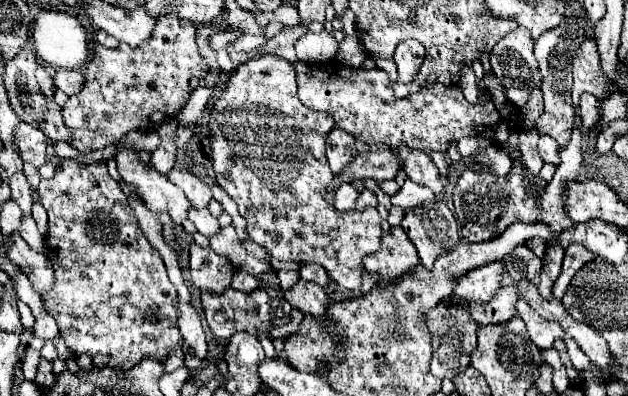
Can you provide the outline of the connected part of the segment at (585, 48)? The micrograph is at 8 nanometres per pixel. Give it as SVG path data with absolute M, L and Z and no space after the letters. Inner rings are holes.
M585 37L583 43L579 45L579 51L571 63L571 71L573 71L573 79L575 79L575 83L573 83L575 107L579 103L581 93L601 95L601 91L605 89L605 75L601 75L597 45L595 45L593 37Z

